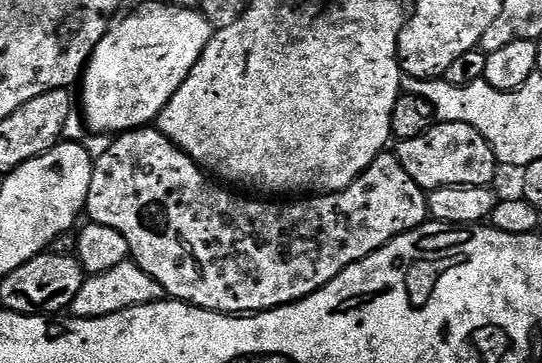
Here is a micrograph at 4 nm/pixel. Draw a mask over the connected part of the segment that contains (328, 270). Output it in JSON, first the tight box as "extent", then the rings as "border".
{"extent":[86,128,429,316],"border":[[[141,128],[119,135],[106,156],[95,159],[86,214],[91,221],[126,236],[131,261],[158,280],[169,299],[233,316],[251,316],[300,302],[330,284],[350,264],[382,249],[391,238],[429,221],[428,194],[410,180],[392,152],[378,155],[346,189],[333,194],[259,202],[259,197],[243,198],[235,192],[240,193],[209,177],[159,128]]]}

